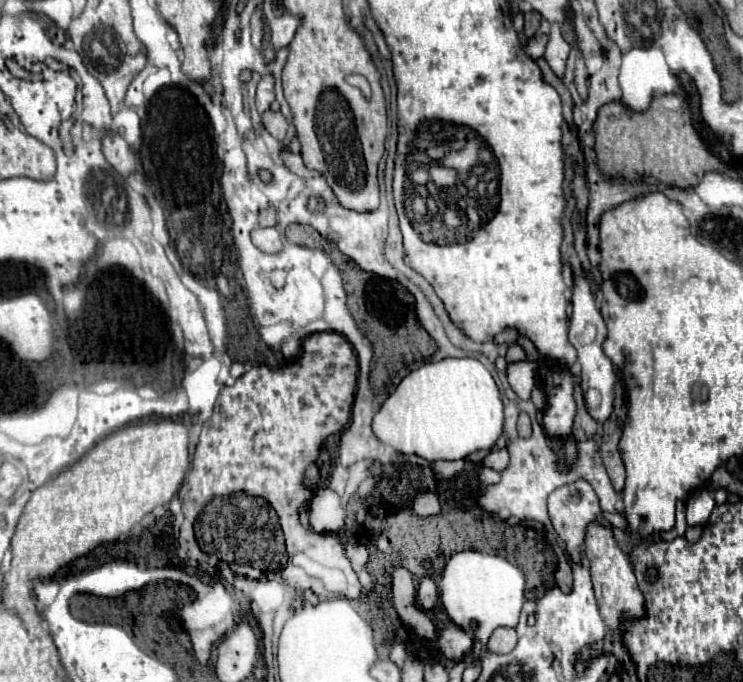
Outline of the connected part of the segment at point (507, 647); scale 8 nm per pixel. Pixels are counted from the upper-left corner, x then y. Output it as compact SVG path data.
M497 628L489 638L487 648L491 652L511 652L517 644L517 634L513 628Z

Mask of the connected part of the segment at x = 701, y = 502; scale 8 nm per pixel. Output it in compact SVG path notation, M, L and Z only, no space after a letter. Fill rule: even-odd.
M699 490L687 500L687 524L705 524L715 508L715 500L709 490Z

